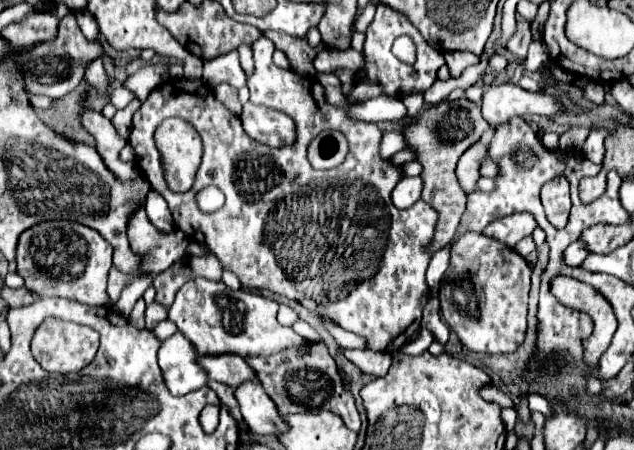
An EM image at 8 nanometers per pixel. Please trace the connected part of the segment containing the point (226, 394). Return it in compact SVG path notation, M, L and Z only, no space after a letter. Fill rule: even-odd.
M210 381L208 387L216 391L216 395L220 397L220 401L222 401L224 405L228 405L228 407L230 407L230 413L240 421L242 417L240 417L240 411L238 411L238 403L236 403L236 399L234 399L234 389L226 387L224 383L214 383L214 381Z

